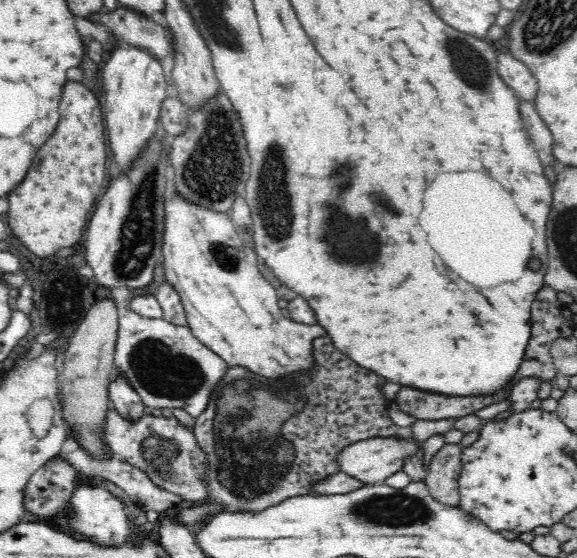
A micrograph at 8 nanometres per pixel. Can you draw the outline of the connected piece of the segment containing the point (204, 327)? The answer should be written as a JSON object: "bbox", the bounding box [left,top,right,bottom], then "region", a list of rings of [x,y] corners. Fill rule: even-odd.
{"bbox":[162,188,327,379],"region":[[[177,188],[173,189],[169,193],[169,201],[164,201],[164,234],[162,241],[162,254],[164,257],[164,275],[166,282],[172,285],[172,288],[177,292],[180,297],[182,306],[184,307],[186,313],[186,320],[188,321],[188,327],[191,333],[205,346],[207,349],[213,351],[219,355],[225,363],[230,366],[243,366],[245,369],[250,369],[259,375],[264,375],[266,378],[279,379],[281,375],[289,373],[290,371],[295,371],[295,374],[299,372],[304,372],[309,366],[312,366],[312,341],[316,337],[323,337],[327,335],[327,331],[321,327],[321,325],[309,325],[297,323],[291,318],[287,317],[283,309],[279,307],[279,299],[281,298],[278,294],[278,288],[276,284],[268,282],[262,276],[262,266],[258,263],[258,255],[251,245],[243,244],[241,236],[235,225],[233,225],[233,220],[231,220],[226,212],[213,211],[207,207],[200,206],[197,203],[191,202],[191,200],[185,199],[185,197],[179,194]]]}

